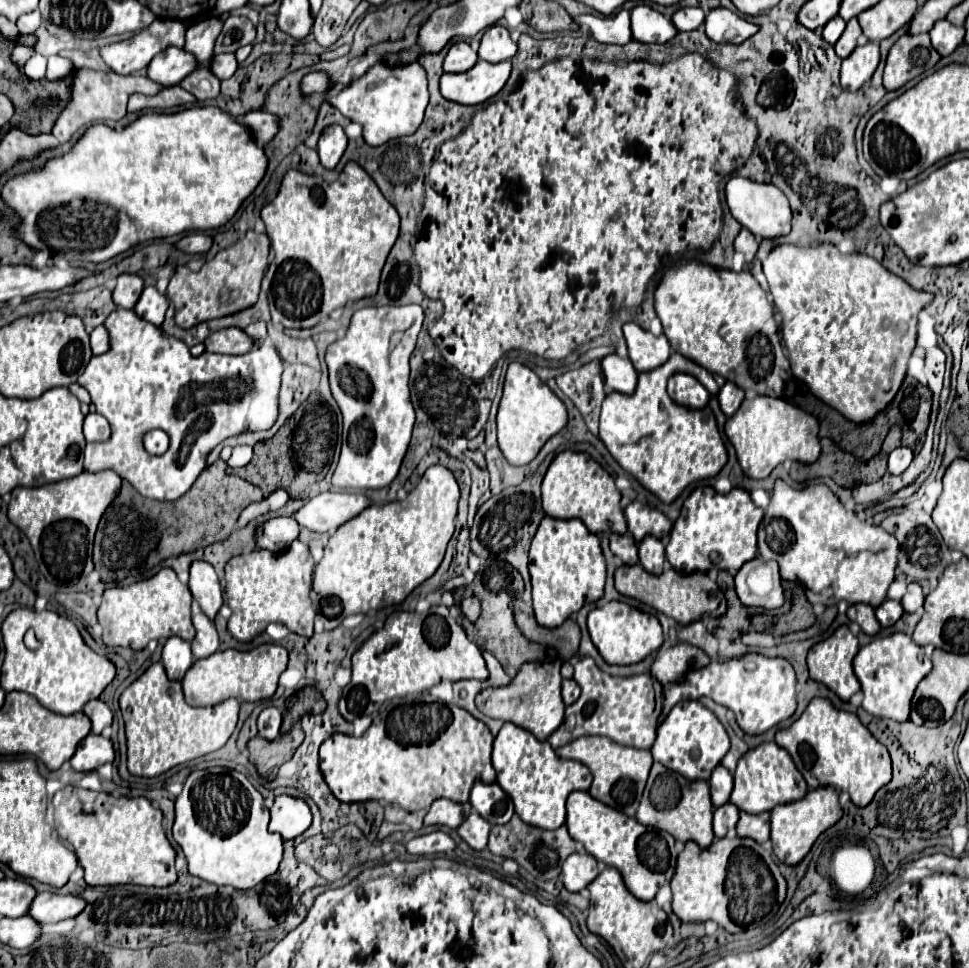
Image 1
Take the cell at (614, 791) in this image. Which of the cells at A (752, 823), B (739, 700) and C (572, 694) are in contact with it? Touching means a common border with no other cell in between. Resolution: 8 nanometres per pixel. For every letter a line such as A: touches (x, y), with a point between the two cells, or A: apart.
A: apart
B: apart
C: apart

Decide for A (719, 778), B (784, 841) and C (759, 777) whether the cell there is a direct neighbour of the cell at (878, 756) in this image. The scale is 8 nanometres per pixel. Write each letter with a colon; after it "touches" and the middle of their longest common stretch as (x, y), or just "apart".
A: apart
B: touches (825, 785)
C: touches (792, 759)

